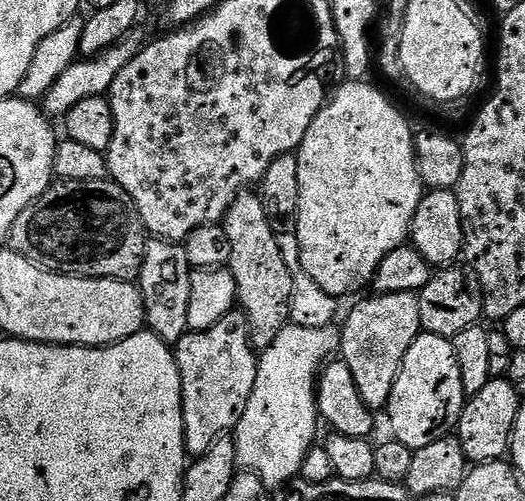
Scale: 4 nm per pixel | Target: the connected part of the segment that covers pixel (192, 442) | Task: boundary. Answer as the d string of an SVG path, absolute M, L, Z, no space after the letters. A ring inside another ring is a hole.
M234 311L219 319L219 323L215 323L215 327L207 331L186 333L185 337L176 343L175 356L181 376L185 451L186 454L199 458L213 444L236 430L239 419L247 407L247 399L251 399L251 391L255 387L259 353L253 348L253 342L249 340L249 320L245 318L244 313Z

